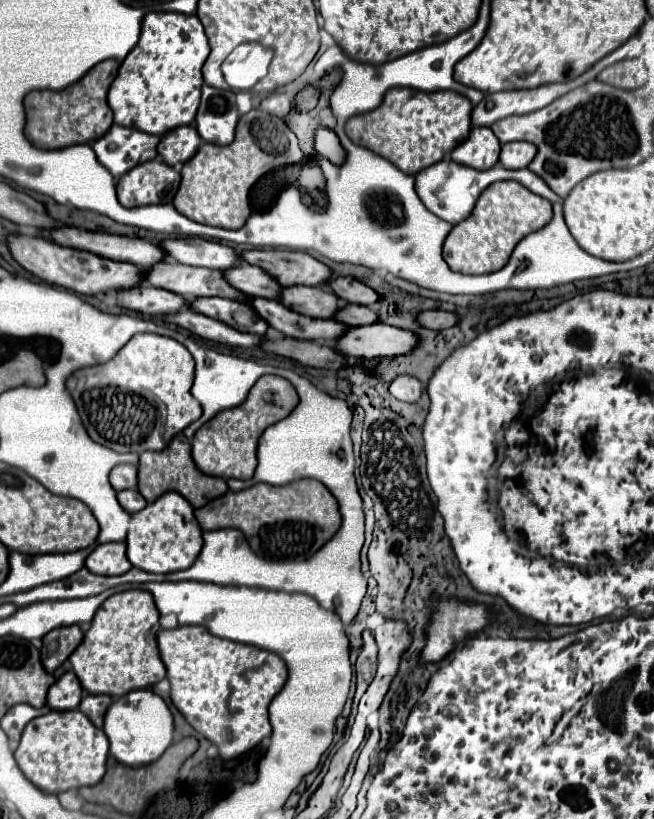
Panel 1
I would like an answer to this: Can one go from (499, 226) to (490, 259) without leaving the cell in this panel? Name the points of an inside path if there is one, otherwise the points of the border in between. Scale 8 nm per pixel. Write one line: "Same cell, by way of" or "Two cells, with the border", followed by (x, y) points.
Same cell, by way of (491, 236), (489, 248), (484, 258)

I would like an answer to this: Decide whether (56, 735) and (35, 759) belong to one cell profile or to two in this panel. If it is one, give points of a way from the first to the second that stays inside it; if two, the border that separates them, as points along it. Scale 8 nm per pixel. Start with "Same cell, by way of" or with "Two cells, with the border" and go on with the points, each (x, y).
Same cell, by way of (56, 746), (34, 750)

